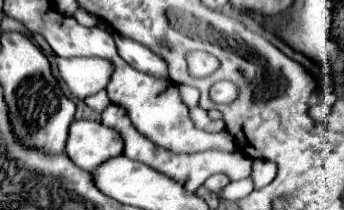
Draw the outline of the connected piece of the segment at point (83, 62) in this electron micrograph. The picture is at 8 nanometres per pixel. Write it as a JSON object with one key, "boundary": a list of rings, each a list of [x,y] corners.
{"boundary":[[[33,38],[35,43],[42,49],[46,56],[50,56],[62,80],[68,84],[70,92],[84,100],[108,86],[108,80],[112,78],[114,66],[106,58],[94,58],[94,56],[84,56],[84,58],[62,58],[52,52],[44,38]]]}

